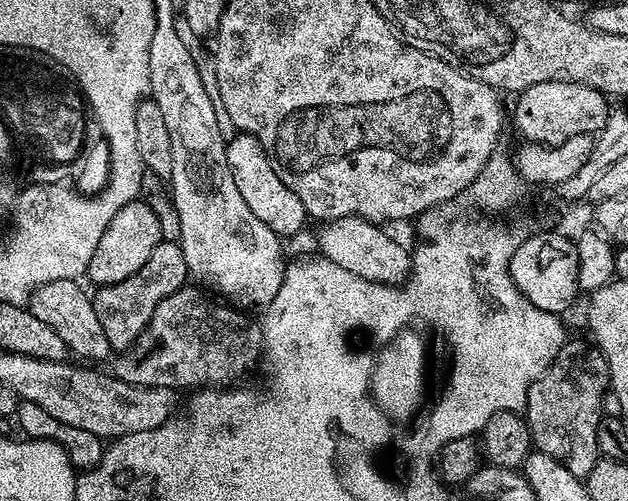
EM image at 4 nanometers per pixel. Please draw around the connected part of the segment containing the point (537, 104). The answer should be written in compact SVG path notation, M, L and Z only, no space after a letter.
M543 82L519 91L516 102L516 126L532 144L561 146L570 136L595 135L610 120L609 99L603 93L581 82Z

